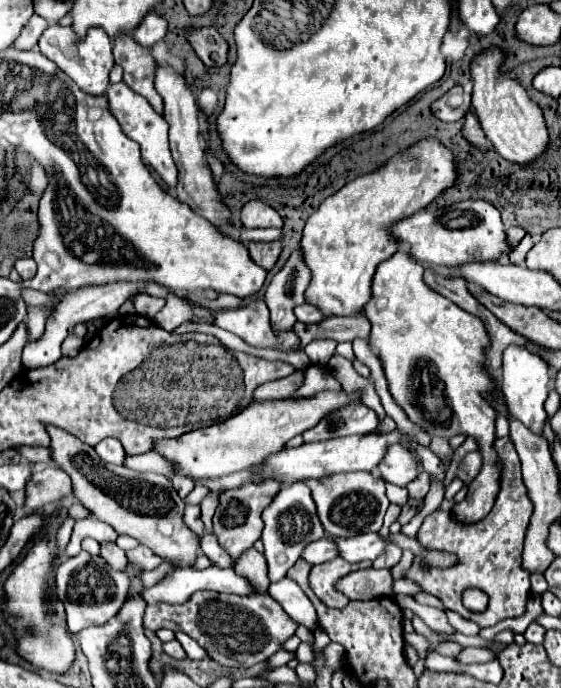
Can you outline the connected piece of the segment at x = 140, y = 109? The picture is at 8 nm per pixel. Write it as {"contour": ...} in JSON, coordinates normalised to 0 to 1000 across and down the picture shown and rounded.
{"contour":[[[219,118],[198,124],[187,138],[194,147],[194,161],[212,176],[219,193],[251,211],[255,237],[273,243],[283,251],[283,257],[308,275],[316,269],[316,243],[312,243],[305,219],[301,219],[301,205],[298,205],[298,185],[301,182],[298,182],[298,176],[283,164],[273,161],[273,156],[262,150],[262,144],[255,144],[251,138],[234,132]]]}

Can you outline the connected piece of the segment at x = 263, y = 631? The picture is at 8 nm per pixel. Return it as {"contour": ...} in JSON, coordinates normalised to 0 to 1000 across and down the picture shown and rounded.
{"contour":[[[351,859],[326,879],[266,879],[258,911],[269,917],[308,914],[344,926],[380,961],[405,969],[447,969],[469,964],[526,920],[526,903],[501,885],[483,865],[405,865],[383,859]]]}

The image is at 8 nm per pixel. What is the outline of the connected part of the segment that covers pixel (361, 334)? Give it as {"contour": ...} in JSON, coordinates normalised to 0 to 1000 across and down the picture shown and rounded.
{"contour":[[[651,458],[636,461],[594,461],[586,467],[572,469],[526,469],[522,472],[526,487],[537,496],[537,507],[544,507],[547,499],[561,493],[594,493],[594,496],[629,496],[629,493],[651,493],[658,490],[658,464]]]}

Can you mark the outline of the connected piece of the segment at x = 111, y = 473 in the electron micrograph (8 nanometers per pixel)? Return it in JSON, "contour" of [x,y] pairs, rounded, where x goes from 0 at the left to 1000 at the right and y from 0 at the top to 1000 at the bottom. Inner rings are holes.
{"contour":[[[80,618],[91,635],[91,667],[98,679],[112,682],[130,702],[130,722],[176,757],[198,763],[209,778],[230,778],[251,792],[266,795],[298,815],[316,813],[319,824],[340,821],[351,807],[351,781],[337,775],[323,757],[330,731],[308,711],[305,699],[276,688],[244,688],[226,679],[209,679],[180,670],[166,650],[137,641],[127,629]]]}

